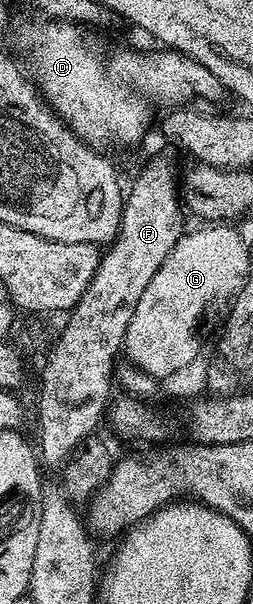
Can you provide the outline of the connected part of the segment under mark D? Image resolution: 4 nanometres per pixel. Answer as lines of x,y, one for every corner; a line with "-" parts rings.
71,21
37,22
22,35
22,47
30,54
29,78
36,84
42,98
50,104
51,111
78,138
95,149
130,147
140,142
150,127
150,107
174,109
195,99
207,99
209,103
218,105
222,98
227,98
228,92
220,77
208,73
200,61
181,55
179,51
157,49
147,55
141,55
138,51
114,51
109,55
100,44
94,43
90,36
82,32
85,30
79,24

